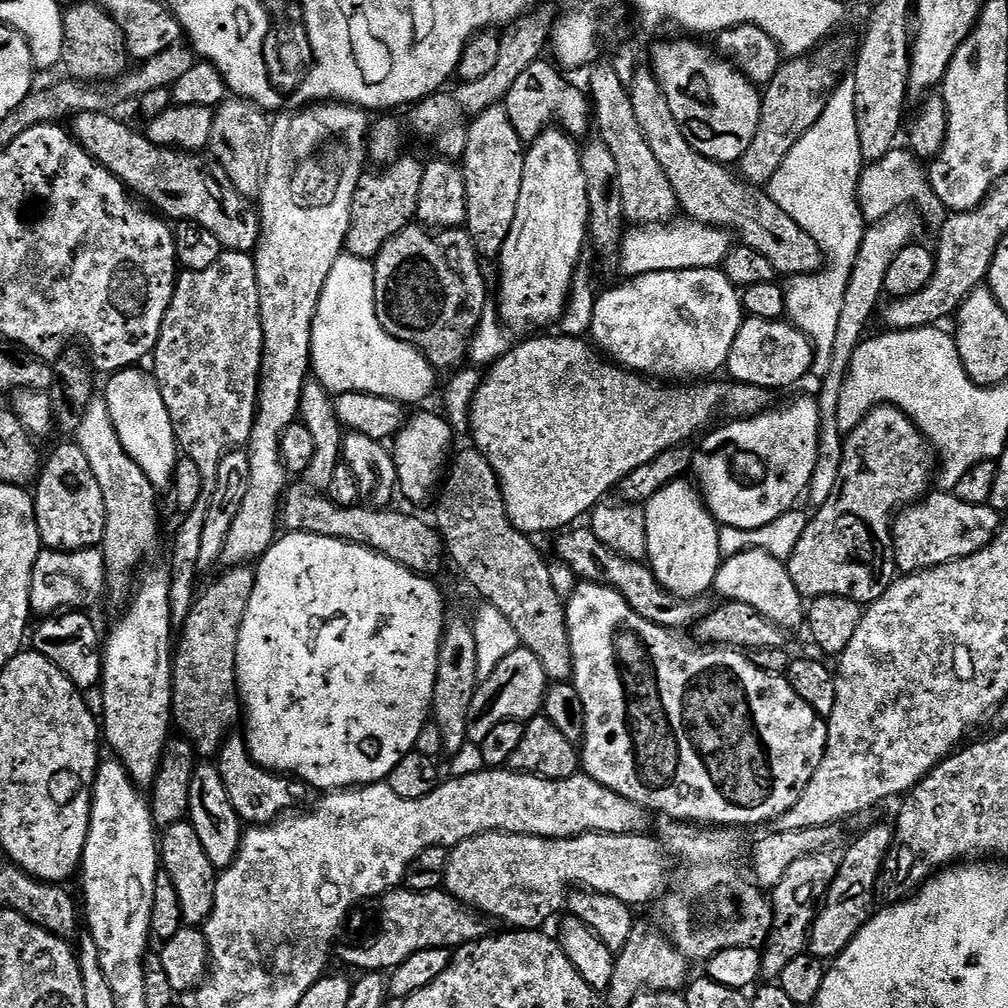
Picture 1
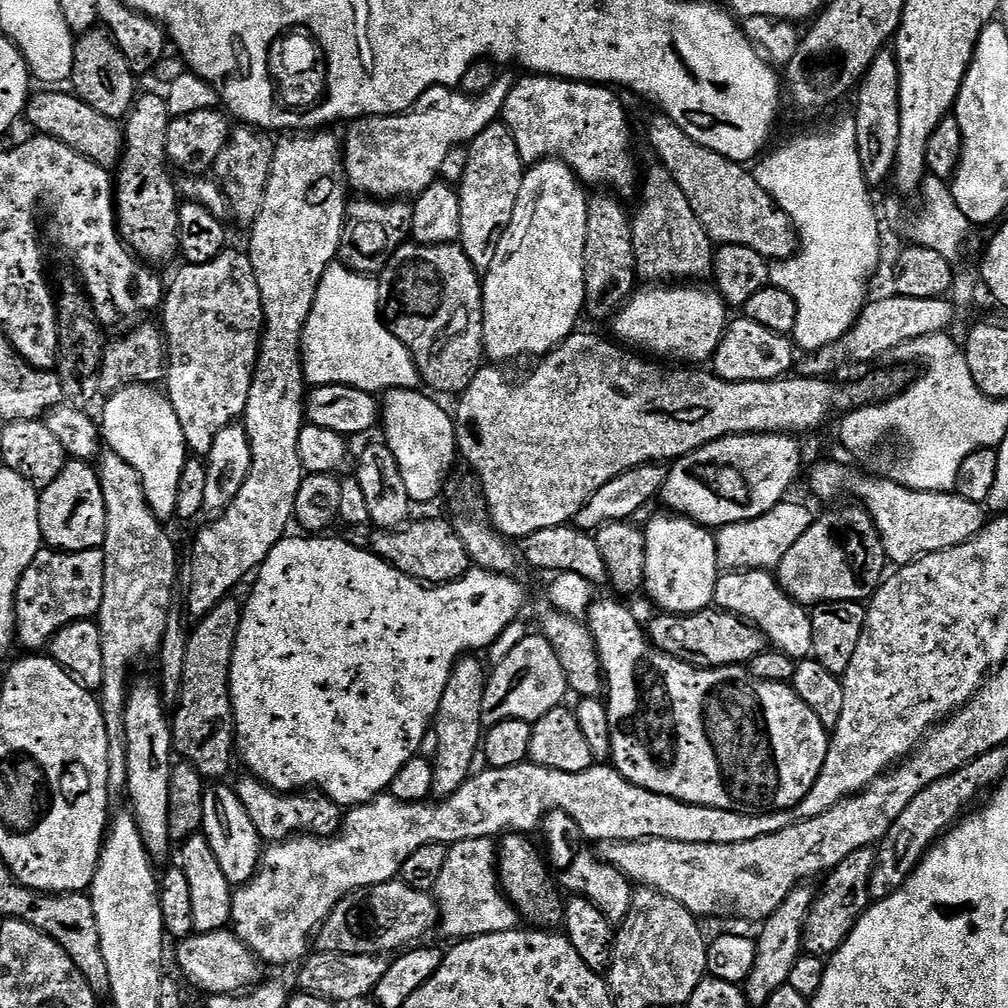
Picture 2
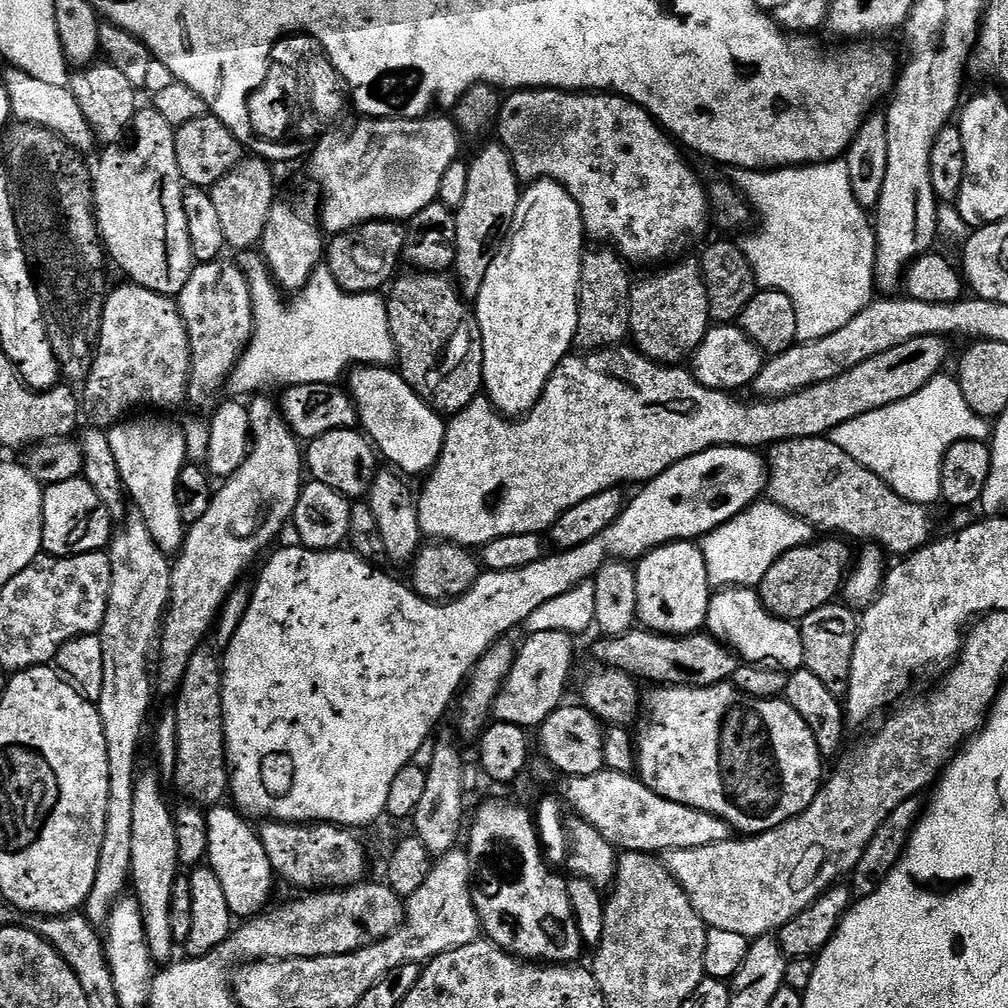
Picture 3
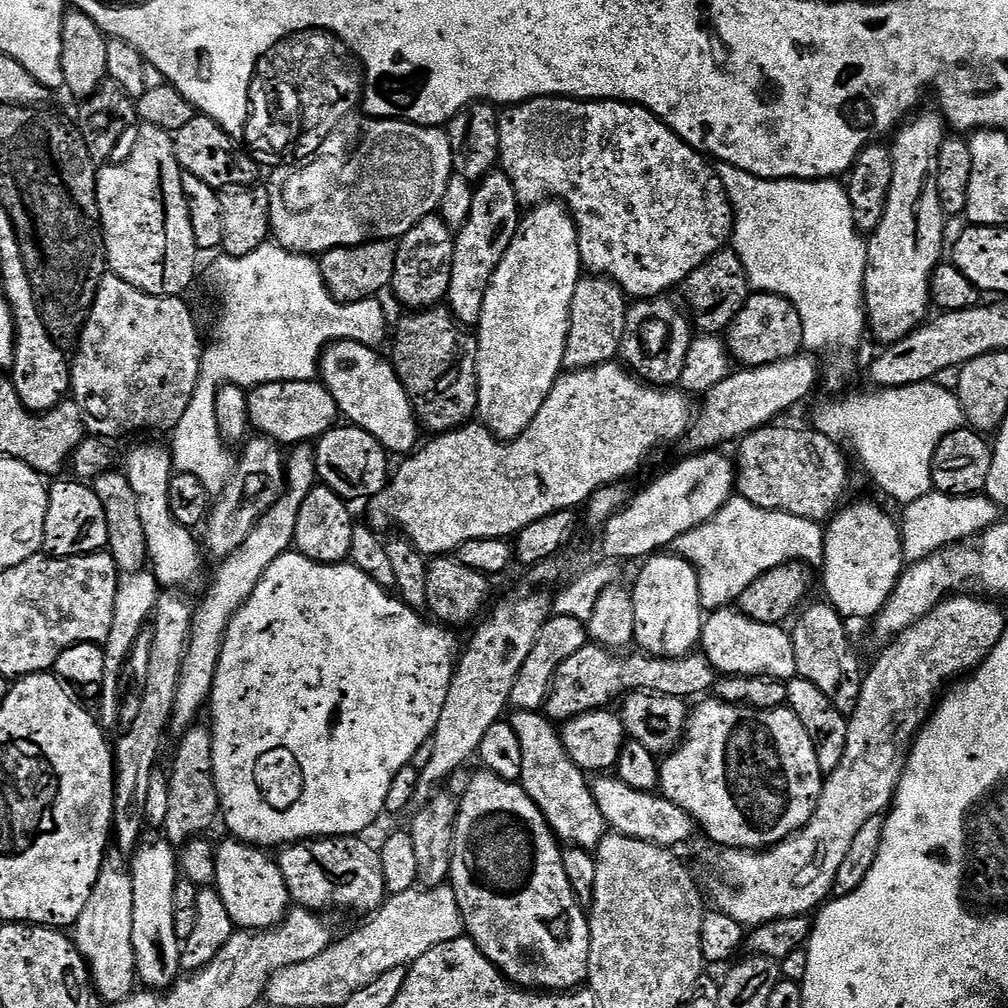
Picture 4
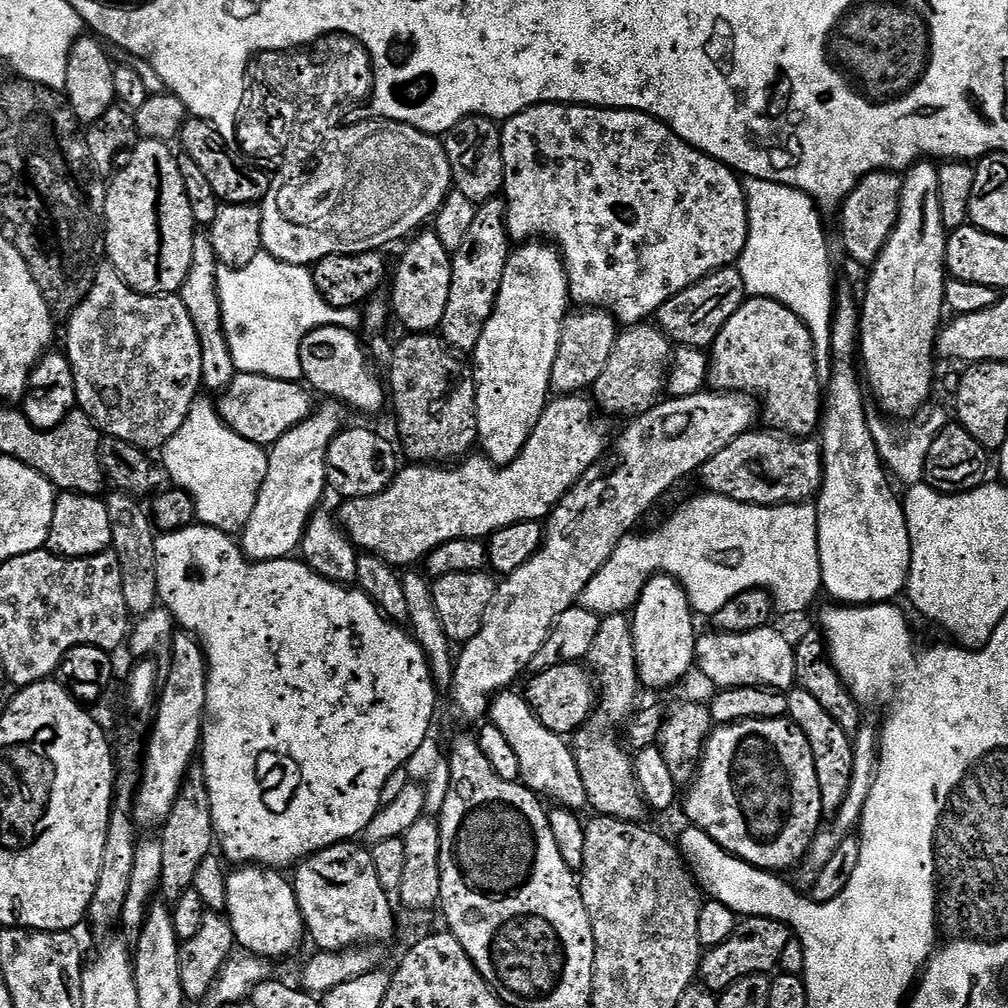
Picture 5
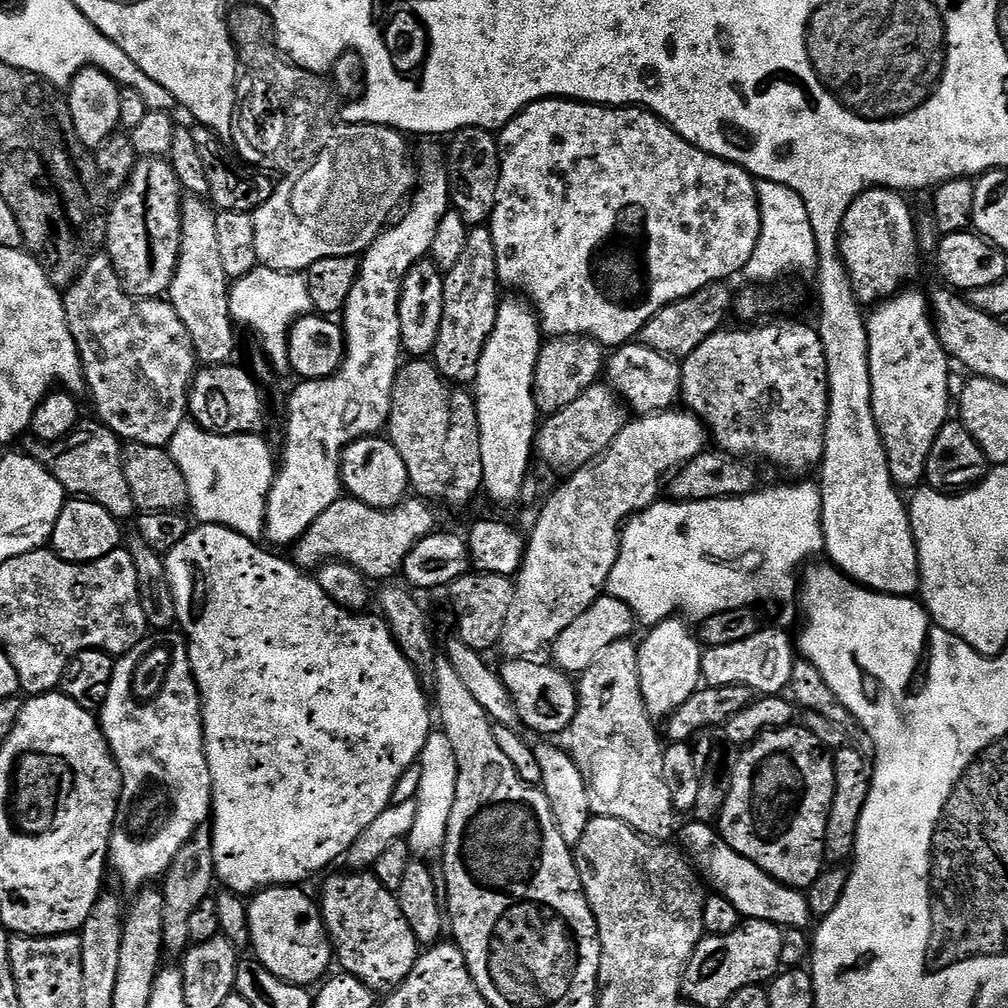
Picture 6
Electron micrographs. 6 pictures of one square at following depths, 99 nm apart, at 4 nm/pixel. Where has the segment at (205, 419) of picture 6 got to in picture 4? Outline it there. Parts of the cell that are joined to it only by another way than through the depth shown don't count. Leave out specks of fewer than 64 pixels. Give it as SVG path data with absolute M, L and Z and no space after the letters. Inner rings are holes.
M315 379L258 385L250 392L251 427L257 428L261 437L275 440L281 446L315 442L331 428L337 427L340 419L339 407L335 404L330 390Z

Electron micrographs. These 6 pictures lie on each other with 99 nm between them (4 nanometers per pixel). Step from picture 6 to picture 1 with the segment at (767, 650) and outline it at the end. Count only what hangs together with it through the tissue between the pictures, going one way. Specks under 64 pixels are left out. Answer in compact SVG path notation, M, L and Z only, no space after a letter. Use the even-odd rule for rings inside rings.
M747 548L744 552L727 557L716 575L714 592L715 595L720 595L721 601L733 600L754 606L758 614L785 630L796 628L799 624L801 627L806 620L806 600L794 586L787 563L760 548Z

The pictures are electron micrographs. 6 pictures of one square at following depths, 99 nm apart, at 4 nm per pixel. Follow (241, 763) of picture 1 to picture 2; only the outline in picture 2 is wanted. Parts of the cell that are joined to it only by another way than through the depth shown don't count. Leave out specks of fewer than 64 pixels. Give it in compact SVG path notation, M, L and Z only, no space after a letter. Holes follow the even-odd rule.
M244 774L244 777L234 784L234 791L242 810L255 826L261 841L279 842L297 834L327 838L335 836L339 829L342 819L341 805L335 804L333 800L329 800L323 794L296 795L275 792L268 785L260 783L251 774Z

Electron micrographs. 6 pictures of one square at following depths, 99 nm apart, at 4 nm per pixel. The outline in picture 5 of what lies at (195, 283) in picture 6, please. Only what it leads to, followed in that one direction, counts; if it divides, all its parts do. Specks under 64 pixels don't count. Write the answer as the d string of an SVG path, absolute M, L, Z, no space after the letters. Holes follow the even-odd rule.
M198 236L192 251L192 268L188 271L186 282L183 284L180 295L186 308L194 320L198 330L199 344L202 346L202 374L203 385L214 392L226 388L236 373L233 356L229 354L228 341L224 337L224 327L221 325L221 306L216 292L216 273L218 261L213 241L204 236Z

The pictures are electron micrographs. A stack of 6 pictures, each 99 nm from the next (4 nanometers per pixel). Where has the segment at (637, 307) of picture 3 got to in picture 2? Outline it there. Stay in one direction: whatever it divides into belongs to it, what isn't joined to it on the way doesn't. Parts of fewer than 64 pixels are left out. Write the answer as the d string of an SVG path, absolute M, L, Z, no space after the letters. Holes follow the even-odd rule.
M655 167L649 170L644 197L636 213L630 216L635 275L644 282L692 282L695 276L707 277L712 270L714 244L703 232L682 190L667 170Z

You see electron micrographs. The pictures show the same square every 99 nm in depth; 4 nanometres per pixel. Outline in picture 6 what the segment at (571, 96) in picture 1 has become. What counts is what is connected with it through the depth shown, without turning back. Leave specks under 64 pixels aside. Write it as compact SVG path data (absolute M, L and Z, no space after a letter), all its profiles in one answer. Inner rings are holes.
M553 98L550 100L539 100L528 107L522 109L509 124L504 125L498 132L499 158L500 158L500 177L498 178L498 194L494 202L494 210L490 221L490 231L494 238L494 254L496 255L496 276L499 278L501 285L517 288L530 301L539 322L541 333L545 337L564 337L564 336L583 336L592 337L601 346L607 346L615 350L621 344L629 343L633 338L639 337L642 326L658 314L668 304L673 304L675 300L684 300L690 294L702 290L707 284L718 284L721 282L731 281L731 276L743 273L744 267L750 262L750 254L754 254L754 246L758 246L758 234L760 233L760 207L758 206L758 194L756 193L757 181L744 169L737 164L731 164L728 160L723 160L717 156L712 156L708 152L696 148L690 142L686 142L674 131L670 125L664 123L659 116L653 112L647 111L639 106L605 106L602 104L586 104L583 100L565 100L563 98Z

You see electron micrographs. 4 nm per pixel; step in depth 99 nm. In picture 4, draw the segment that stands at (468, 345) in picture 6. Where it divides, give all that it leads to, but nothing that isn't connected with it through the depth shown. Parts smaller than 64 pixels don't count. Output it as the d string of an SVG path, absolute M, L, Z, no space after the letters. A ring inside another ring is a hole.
M493 170L475 185L474 206L466 226L458 230L452 259L452 277L446 301L447 307L461 325L479 325L486 292L498 262L506 254L516 236L522 219L522 205L516 196L512 179L502 170Z

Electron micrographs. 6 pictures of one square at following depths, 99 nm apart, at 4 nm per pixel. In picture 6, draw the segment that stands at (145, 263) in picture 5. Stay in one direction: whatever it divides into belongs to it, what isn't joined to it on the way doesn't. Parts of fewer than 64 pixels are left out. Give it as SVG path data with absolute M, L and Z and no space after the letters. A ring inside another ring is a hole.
M159 156L140 158L122 191L115 193L107 209L108 230L106 233L106 256L112 260L113 268L121 280L121 286L129 296L142 300L160 298L167 293L175 276L180 254L180 207L182 189L171 164Z

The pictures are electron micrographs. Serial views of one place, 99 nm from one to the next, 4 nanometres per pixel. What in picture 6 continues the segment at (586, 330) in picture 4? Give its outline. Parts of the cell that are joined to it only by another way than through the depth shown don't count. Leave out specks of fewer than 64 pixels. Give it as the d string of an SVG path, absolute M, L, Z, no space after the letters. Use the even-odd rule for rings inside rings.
M553 337L540 350L535 364L534 390L537 411L544 416L561 412L570 406L579 394L599 381L604 370L606 356L603 347L592 337ZM600 374L600 376L599 376Z

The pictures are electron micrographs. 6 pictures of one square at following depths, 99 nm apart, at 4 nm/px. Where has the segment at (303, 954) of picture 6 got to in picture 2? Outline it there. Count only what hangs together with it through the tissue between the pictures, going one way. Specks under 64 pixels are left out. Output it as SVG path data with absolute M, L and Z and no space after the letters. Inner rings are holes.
M212 786L205 791L200 797L200 822L199 827L202 834L206 838L206 842L210 846L210 850L214 854L214 858L218 860L218 866L222 870L224 877L228 879L229 885L239 886L251 877L262 851L262 841L260 835L257 834L256 828L250 822L250 818L242 810L242 806L236 798L235 791L231 787L216 788L220 786Z

